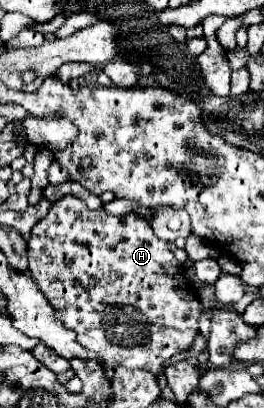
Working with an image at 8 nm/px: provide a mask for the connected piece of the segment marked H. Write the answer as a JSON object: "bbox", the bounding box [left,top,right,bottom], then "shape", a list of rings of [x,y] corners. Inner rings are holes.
{"bbox":[27,195,201,377],"shape":[[[65,195],[59,201],[53,203],[53,207],[49,209],[49,213],[33,227],[31,237],[27,241],[27,253],[29,253],[29,277],[37,283],[37,287],[41,289],[41,293],[47,297],[47,301],[51,303],[55,317],[71,331],[77,333],[77,343],[83,345],[87,351],[95,353],[95,357],[99,359],[99,363],[105,369],[117,369],[117,367],[125,367],[125,369],[145,369],[149,373],[153,373],[155,377],[159,375],[161,365],[165,365],[167,359],[171,359],[173,355],[185,351],[193,341],[195,335],[199,333],[199,315],[201,315],[201,303],[195,295],[195,291],[187,285],[185,277],[183,277],[183,267],[181,263],[175,259],[175,255],[169,251],[167,241],[159,239],[153,229],[137,215],[125,215],[125,217],[109,215],[105,213],[105,209],[89,209],[81,199],[73,197],[73,195]]]}

